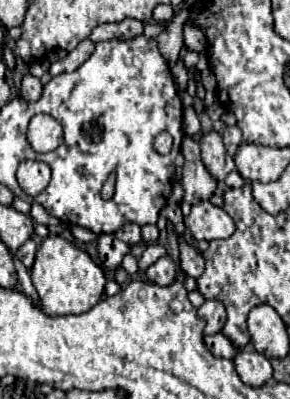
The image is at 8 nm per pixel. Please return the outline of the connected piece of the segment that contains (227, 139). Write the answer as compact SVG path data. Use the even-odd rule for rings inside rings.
M227 126L227 130L223 132L223 142L225 142L225 150L229 156L233 156L239 148L239 144L243 142L243 134L237 126Z

